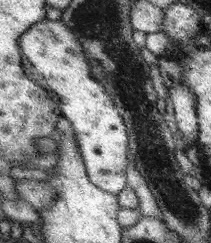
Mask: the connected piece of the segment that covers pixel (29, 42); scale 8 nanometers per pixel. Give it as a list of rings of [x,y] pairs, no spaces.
[[[46,19],[23,36],[22,44],[23,54],[44,76],[50,91],[61,103],[64,116],[74,124],[92,183],[114,195],[127,189],[129,133],[126,133],[123,116],[107,95],[107,89],[92,71],[91,60],[79,37],[62,19]]]

